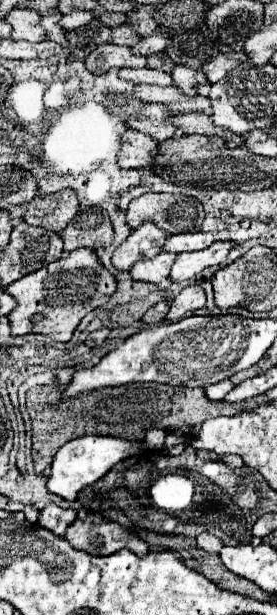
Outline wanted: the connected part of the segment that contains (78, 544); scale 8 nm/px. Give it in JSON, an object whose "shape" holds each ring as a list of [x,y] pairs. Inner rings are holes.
{"shape":[[[89,513],[85,519],[77,517],[65,531],[65,539],[71,547],[91,555],[111,555],[119,549],[129,549],[137,555],[145,555],[149,551],[149,545],[133,531],[105,519],[99,513]]]}

